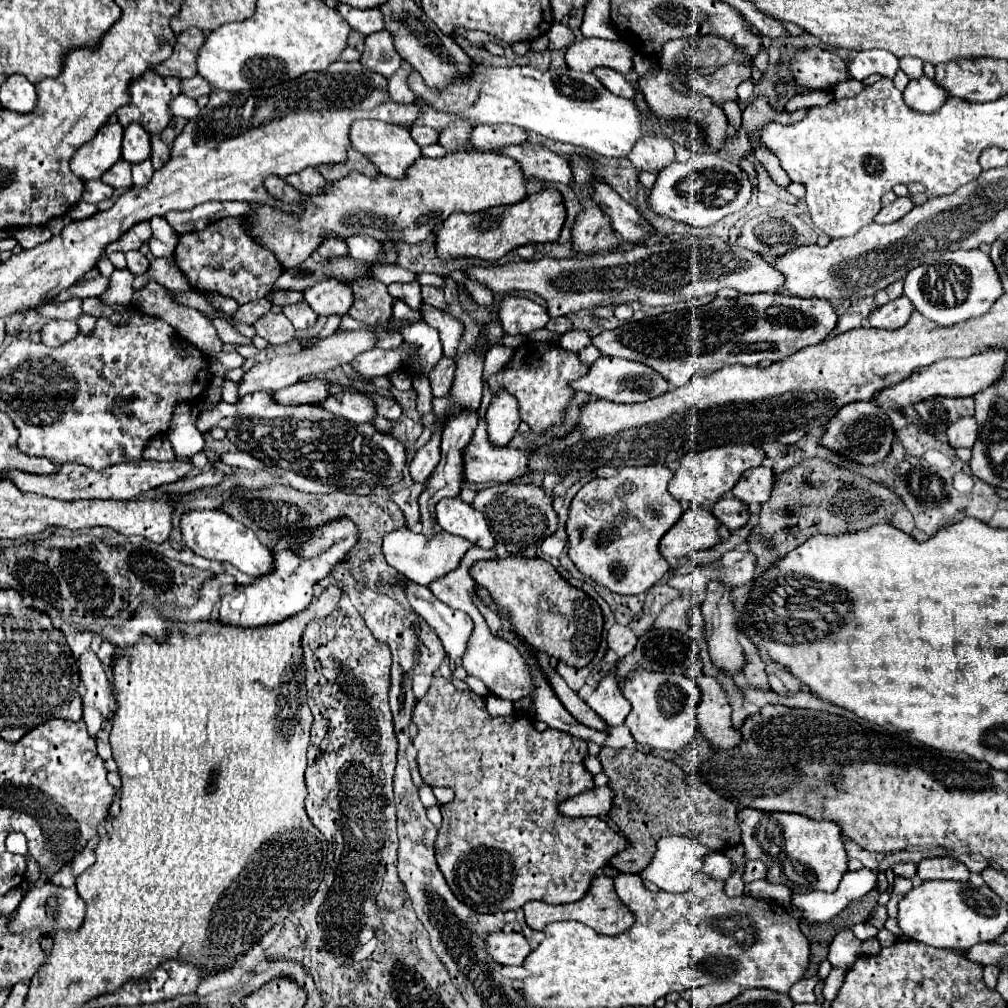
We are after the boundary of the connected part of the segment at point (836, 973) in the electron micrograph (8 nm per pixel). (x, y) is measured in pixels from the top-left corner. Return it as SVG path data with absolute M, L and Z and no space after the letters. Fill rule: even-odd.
M832 968L832 972L830 972L830 976L826 978L826 984L824 984L824 998L828 1000L828 1002L832 1002L836 996L838 996L838 992L840 992L840 988L842 988L842 984L844 984L844 970L840 970L840 968Z

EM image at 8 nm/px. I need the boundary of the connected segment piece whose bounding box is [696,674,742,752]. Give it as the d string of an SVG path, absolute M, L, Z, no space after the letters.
M704 674L696 680L696 684L702 694L698 722L704 740L710 742L712 752L732 750L742 742L742 736L730 722L732 708L726 702L720 684L712 676L704 676Z

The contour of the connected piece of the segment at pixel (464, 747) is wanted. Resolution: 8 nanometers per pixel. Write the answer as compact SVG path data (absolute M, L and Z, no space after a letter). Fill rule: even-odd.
M436 676L432 680L430 690L426 692L426 696L422 700L418 700L416 708L414 708L414 716L412 722L416 724L416 736L414 736L414 748L418 752L418 768L420 774L424 778L426 784L430 786L450 786L456 792L454 802L440 806L442 810L442 826L448 826L448 838L442 840L442 832L436 840L436 860L440 862L440 870L450 886L450 890L456 894L456 898L460 898L466 906L470 906L472 910L480 912L480 914L494 914L494 912L506 912L506 910L518 910L522 908L526 902L530 900L544 900L548 904L566 904L566 902L578 902L582 900L590 886L592 880L600 874L600 870L610 862L610 858L614 858L616 854L620 854L622 850L628 848L628 840L624 836L620 836L618 832L614 832L604 820L600 818L568 818L562 816L558 810L558 804L564 802L566 798L574 798L586 790L592 790L594 786L594 778L592 774L586 770L584 766L584 758L588 754L588 744L580 738L572 738L570 734L564 734L560 730L544 730L538 732L532 724L530 718L522 716L522 714L512 714L512 716L490 716L486 710L486 700L474 692L460 692L454 688L454 684L450 684L450 680Z

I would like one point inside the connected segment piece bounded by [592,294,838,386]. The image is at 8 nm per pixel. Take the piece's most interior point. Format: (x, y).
(678, 345)

